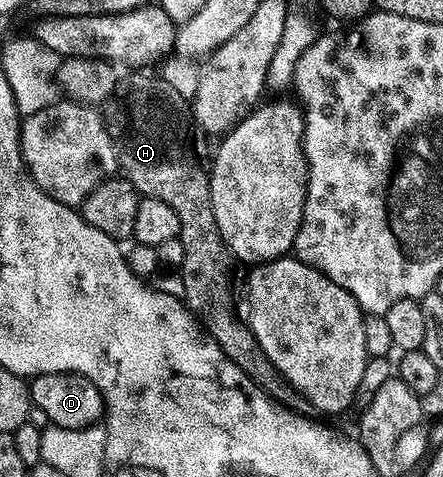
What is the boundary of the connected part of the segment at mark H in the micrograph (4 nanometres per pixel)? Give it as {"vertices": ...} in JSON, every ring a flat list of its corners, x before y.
{"vertices":[[138,80,126,93,113,97,109,105,108,127,110,137,114,139,114,151,118,154,118,167,121,175,129,180,134,189,142,196,155,196,160,202,168,202,172,210,176,210,176,218,180,218,180,234,178,241,184,246,184,262,181,266,181,278,184,282,185,305,194,313,203,328,218,343,220,350,244,370,252,378,252,382,260,390,264,390,285,408,294,408,303,403,303,398,296,389,290,387,285,378,278,375,272,362,260,348,260,342,250,333,245,319,234,309,234,267,236,261,230,254,230,248,220,234,220,226,216,226,216,214,212,214,212,198,210,197,210,178,207,169,198,165,194,152,190,149,190,128,192,132,192,108,186,100,170,84,162,80]]}

